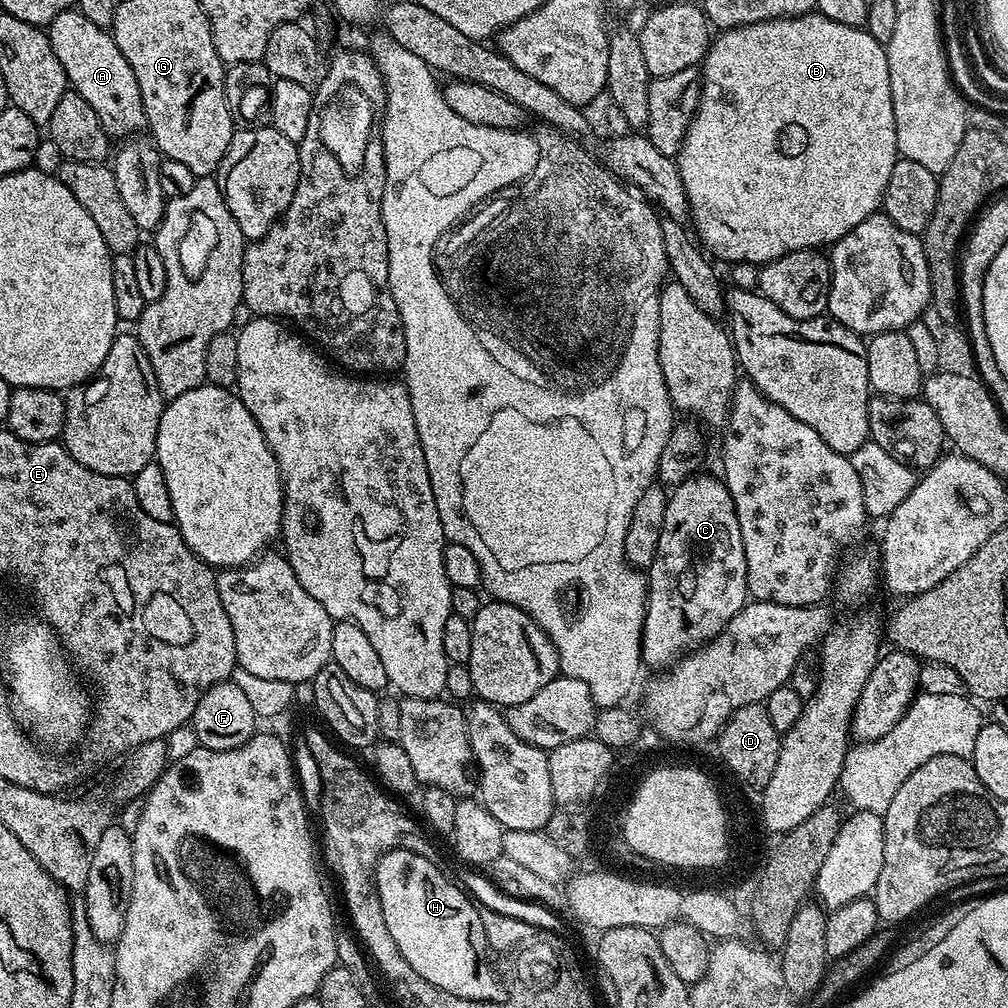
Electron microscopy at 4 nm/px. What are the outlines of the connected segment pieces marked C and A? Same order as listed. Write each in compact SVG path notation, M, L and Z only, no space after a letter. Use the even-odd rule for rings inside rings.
M704 475L692 476L686 482L677 484L671 489L668 505L666 506L666 522L662 522L662 538L658 538L658 554L654 554L654 562L646 569L648 605L644 615L644 633L640 643L640 655L647 667L649 664L650 667L656 668L652 670L663 669L669 662L675 661L677 658L699 648L700 645L707 644L709 640L713 640L728 625L730 618L734 618L734 614L738 614L738 610L744 608L746 601L749 599L746 554L742 546L742 530L738 526L738 514L734 510L730 490L725 486L723 479L716 477L715 480L712 476Z
M79 10L58 14L58 18L46 25L46 31L50 46L54 46L54 55L62 62L62 70L66 70L71 91L90 102L106 134L110 138L129 138L143 133L146 121L138 78L134 78L134 70L130 70L130 62L122 58L122 50L118 50L111 31L94 26L94 22Z

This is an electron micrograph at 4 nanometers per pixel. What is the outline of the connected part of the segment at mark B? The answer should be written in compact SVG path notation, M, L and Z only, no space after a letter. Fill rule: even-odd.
M819 14L763 20L741 28L729 28L717 36L720 37L717 40L715 37L709 43L708 53L702 61L700 107L693 114L680 151L675 157L676 168L688 195L690 220L691 223L696 223L694 232L699 243L720 260L757 266L763 266L769 260L777 260L791 252L820 250L835 244L850 230L854 230L858 222L873 215L881 207L886 182L890 182L890 170L894 170L898 159L887 47L875 41L864 28L842 26L842 22L834 22Z

